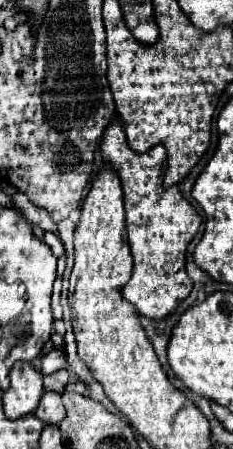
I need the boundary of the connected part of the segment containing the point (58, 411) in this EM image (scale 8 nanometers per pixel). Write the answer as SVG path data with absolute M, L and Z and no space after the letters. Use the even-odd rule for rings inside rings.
M45 391L35 415L45 425L59 425L65 419L65 407L61 403L61 395L55 391Z

